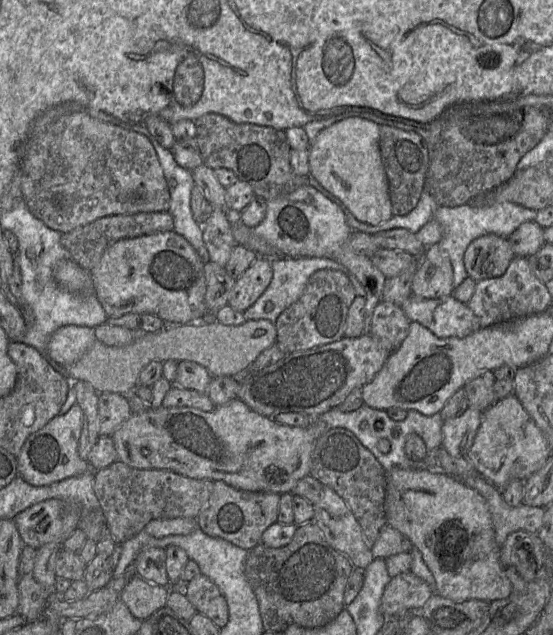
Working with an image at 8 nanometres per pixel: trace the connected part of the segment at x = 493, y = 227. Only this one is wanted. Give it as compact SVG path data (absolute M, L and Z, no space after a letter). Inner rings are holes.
M493 191L483 197L476 197L471 203L455 207L438 206L433 219L437 220L443 229L440 247L449 256L453 268L453 286L456 288L467 277L463 255L468 245L476 238L486 234L496 234L501 237L509 237L519 225L536 218L537 211L517 205L512 202L499 202L493 199Z

